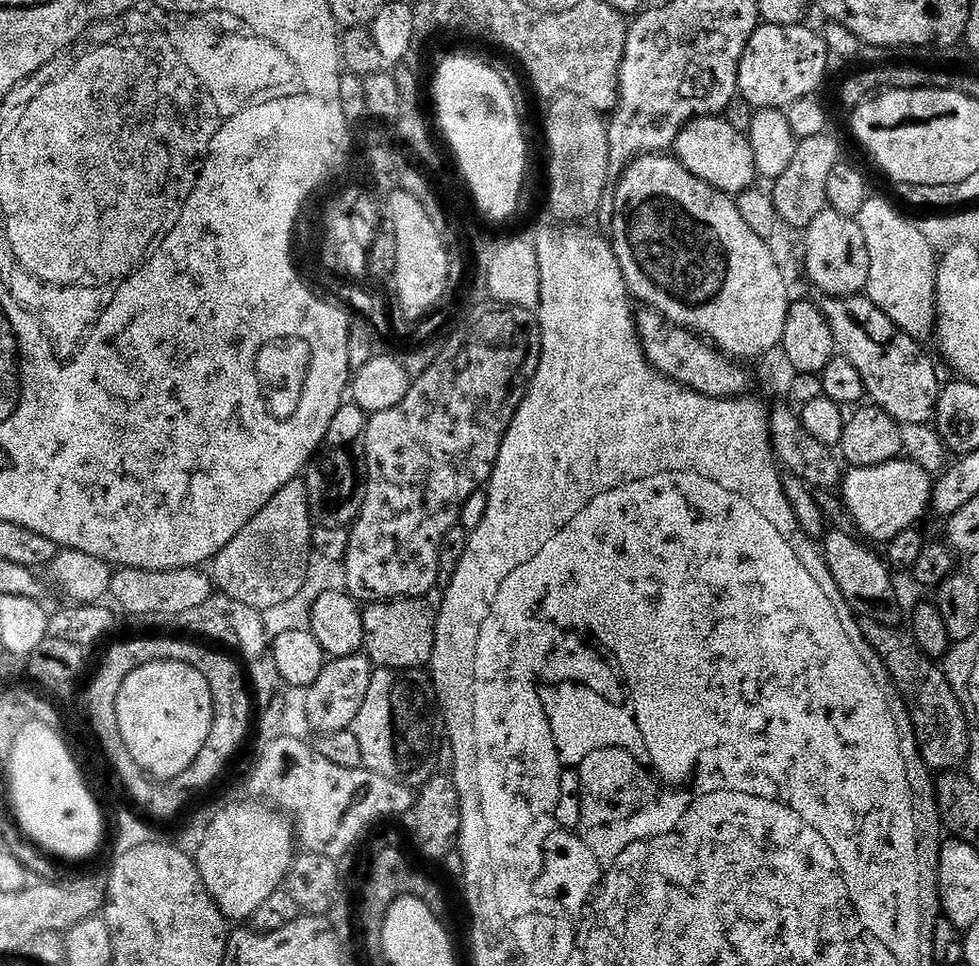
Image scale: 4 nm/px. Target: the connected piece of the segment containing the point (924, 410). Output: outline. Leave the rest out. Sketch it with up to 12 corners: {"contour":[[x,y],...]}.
{"contour":[[859,293],[820,304],[833,347],[897,423],[933,413],[931,360]]}

